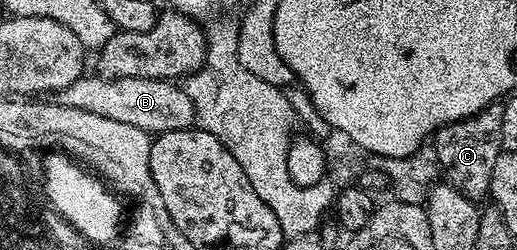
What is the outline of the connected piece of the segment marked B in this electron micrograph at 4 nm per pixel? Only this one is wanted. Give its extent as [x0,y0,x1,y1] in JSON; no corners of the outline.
[57,76,195,136]

